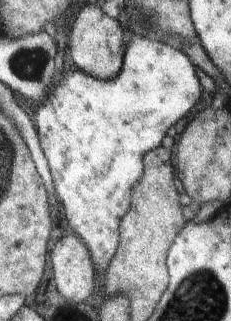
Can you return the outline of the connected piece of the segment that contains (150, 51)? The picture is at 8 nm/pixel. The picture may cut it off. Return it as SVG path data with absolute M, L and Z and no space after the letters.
M134 32L131 37L128 55L125 58L125 68L116 79L104 80L97 76L92 76L92 74L80 68L76 70L67 68L60 76L60 82L53 88L50 99L44 104L44 111L39 113L39 133L55 178L57 194L65 205L68 230L78 234L89 245L90 250L93 252L94 262L97 264L97 270L106 272L121 247L121 224L126 214L133 207L134 189L141 183L146 174L146 155L162 146L162 142L164 142L166 134L170 132L170 128L176 122L184 120L194 110L194 106L200 102L200 99L209 100L208 94L202 85L202 80L200 80L200 76L198 76L198 72L194 68L195 65L191 56L188 56L185 50L174 48L173 45L167 42L154 40L150 35L146 36L143 32Z

